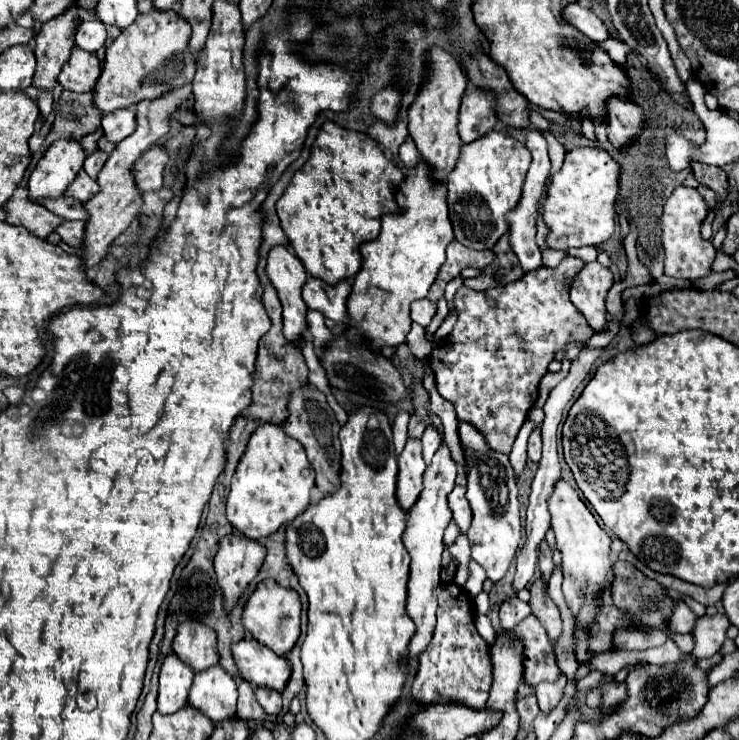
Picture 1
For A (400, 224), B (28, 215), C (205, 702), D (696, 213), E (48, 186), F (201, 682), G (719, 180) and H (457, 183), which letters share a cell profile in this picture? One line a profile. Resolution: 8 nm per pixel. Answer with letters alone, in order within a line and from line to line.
A
B
C F
D
E
G
H

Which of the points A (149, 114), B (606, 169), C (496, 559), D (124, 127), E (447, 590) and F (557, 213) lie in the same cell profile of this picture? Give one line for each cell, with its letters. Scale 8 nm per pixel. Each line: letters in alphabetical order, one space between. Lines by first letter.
A
B F
C
D
E

